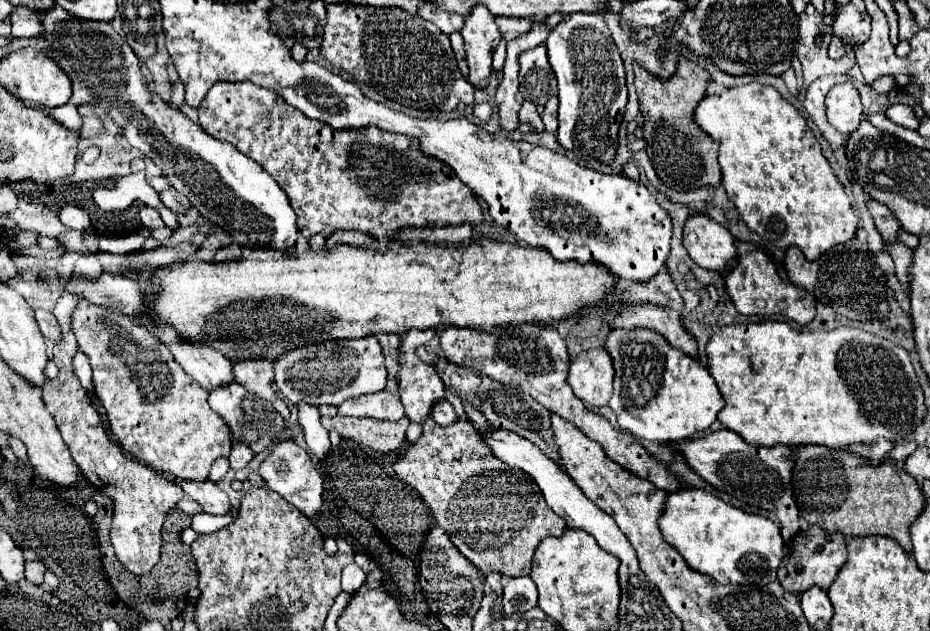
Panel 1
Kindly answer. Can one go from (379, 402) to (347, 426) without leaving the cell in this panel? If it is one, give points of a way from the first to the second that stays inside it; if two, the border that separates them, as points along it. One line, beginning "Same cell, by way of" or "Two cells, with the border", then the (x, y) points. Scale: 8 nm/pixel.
Two cells, with the border (338, 414), (355, 418), (367, 417), (377, 420), (388, 421), (399, 421), (400, 419), (402, 419), (402, 417), (405, 416)

